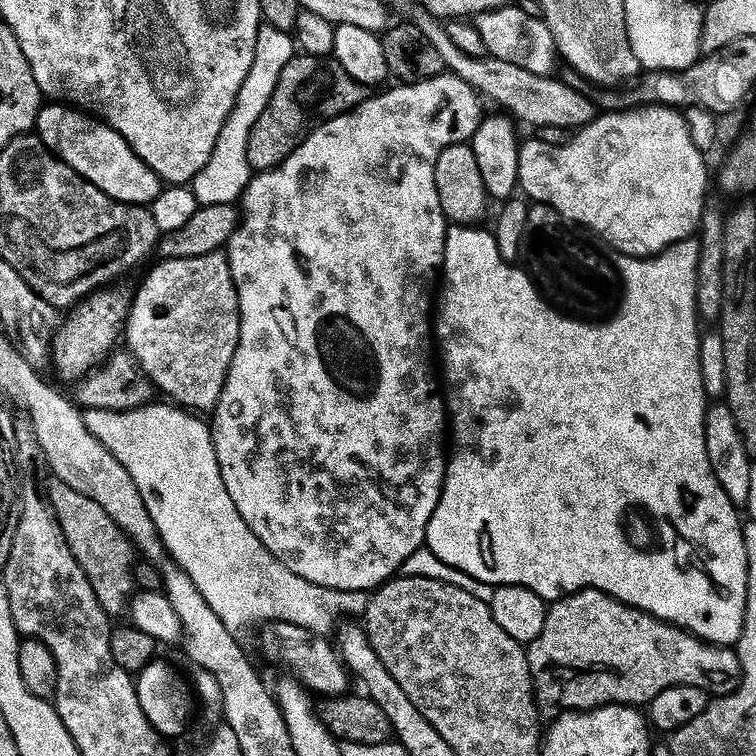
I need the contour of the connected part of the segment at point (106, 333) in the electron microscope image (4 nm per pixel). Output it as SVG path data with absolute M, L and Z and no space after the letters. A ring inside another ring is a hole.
M105 286L88 293L83 300L67 309L68 317L59 321L50 341L50 364L64 380L79 382L117 347L116 339L121 339L128 323L128 311L132 309L133 293L124 288ZM100 315L100 320L95 316ZM100 324L100 332L92 332Z

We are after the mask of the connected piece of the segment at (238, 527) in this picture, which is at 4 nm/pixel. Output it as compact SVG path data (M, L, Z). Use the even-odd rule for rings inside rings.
M149 402L143 408L130 408L127 412L90 408L84 412L84 421L90 434L94 434L94 438L98 438L98 442L102 442L102 446L106 446L106 450L110 450L110 454L114 454L122 466L126 466L130 478L134 478L134 486L138 486L138 494L142 494L142 502L146 502L150 518L154 518L154 526L162 538L165 553L191 578L194 586L198 586L202 598L206 598L210 607L225 618L233 616L240 620L243 616L265 616L265 621L284 620L304 627L313 634L331 633L337 627L336 619L343 612L363 613L365 593L339 592L336 588L306 582L306 578L298 578L298 574L279 564L264 549L250 526L242 522L242 514L238 514L234 502L230 502L230 494L226 494L211 427L205 421L203 424L200 421L203 419L191 411L168 402L156 403Z

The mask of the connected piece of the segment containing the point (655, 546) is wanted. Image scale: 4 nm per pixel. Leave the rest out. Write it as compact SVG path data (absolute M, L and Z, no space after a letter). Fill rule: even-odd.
M565 213L565 214L563 214L563 215L562 215L562 217L560 217L560 220L561 220L561 223L562 223L562 224L563 224L563 225L566 225L566 226L568 226L568 225L570 225L570 228L571 228L571 229L572 229L572 230L573 230L573 232L572 232L572 233L570 233L570 234L558 234L558 235L556 235L556 236L554 236L554 237L552 237L552 238L551 238L551 239L550 239L550 240L548 240L548 239L549 239L549 238L530 238L530 239L528 239L528 238L526 238L526 239L524 239L524 241L523 241L523 242L521 242L521 243L520 243L520 244L519 244L519 250L520 250L520 252L519 252L519 253L518 253L518 254L514 254L514 255L513 255L513 257L512 257L512 259L510 259L510 258L509 258L509 256L506 256L506 255L505 255L505 254L504 254L504 251L503 251L503 248L500 248L500 240L499 240L499 239L498 239L498 238L497 238L497 237L495 237L495 235L494 235L494 234L493 234L493 233L492 233L492 232L491 232L491 231L489 231L489 229L488 229L488 232L487 232L487 230L486 230L486 229L484 229L484 226L465 226L465 225L463 225L463 224L452 224L452 225L451 225L451 227L449 227L449 229L448 229L448 233L447 233L447 234L446 234L446 238L445 238L445 239L444 239L444 262L443 262L443 265L442 265L442 284L443 284L443 280L444 280L444 293L442 293L442 294L441 294L441 296L440 296L440 293L439 293L439 296L438 296L438 307L437 307L437 308L436 308L436 309L435 309L435 312L434 312L434 336L435 336L435 339L436 339L436 340L437 340L437 341L438 341L438 356L439 356L439 359L440 359L440 356L441 356L441 358L442 358L442 359L444 359L444 376L443 376L443 372L442 372L442 380L443 380L443 383L444 383L444 384L445 384L445 385L446 385L446 412L447 412L447 415L448 415L448 416L449 416L449 417L450 417L450 436L453 436L453 438L454 438L454 439L456 439L456 440L457 440L457 442L458 442L458 443L460 443L460 449L458 449L458 450L457 450L457 452L456 452L456 453L454 453L454 454L453 454L453 456L452 456L452 453L451 453L451 456L450 456L450 459L449 459L449 460L448 460L448 461L447 461L447 464L446 464L446 471L445 471L445 473L444 473L444 485L443 485L443 486L442 486L442 487L441 487L441 488L440 488L440 497L439 497L439 498L438 498L438 506L434 506L434 514L433 514L433 515L432 515L432 517L431 517L431 518L430 518L430 522L429 522L429 523L428 523L428 525L427 525L427 526L426 526L426 534L425 534L425 535L424 535L424 539L425 539L425 541L426 541L426 546L427 546L427 547L428 547L428 548L429 548L429 549L430 549L430 551L431 551L431 552L433 552L433 554L434 554L434 555L436 555L436 556L437 556L437 557L438 557L438 559L439 559L439 560L441 560L441 561L442 561L442 562L446 562L446 563L447 563L447 564L449 564L449 565L450 565L450 567L451 567L451 568L457 568L457 569L458 569L458 570L460 570L460 571L464 571L464 572L465 572L465 573L466 573L466 574L468 574L468 575L472 575L472 576L473 576L473 578L474 578L474 579L475 579L475 580L481 580L481 581L482 581L482 582L486 582L486 583L488 583L488 584L492 584L492 585L495 585L495 586L499 586L499 585L502 585L502 584L521 584L521 585L522 585L522 586L526 586L526 587L527 587L527 588L529 588L529 589L530 589L530 590L534 590L534 594L538 594L538 595L539 595L539 596L541 596L541 597L542 597L542 598L543 598L543 599L544 599L544 601L546 601L546 602L555 602L555 601L557 601L557 600L559 600L559 599L560 599L560 597L561 597L561 596L567 596L567 595L568 595L568 593L569 593L569 592L579 592L579 591L580 591L580 589L582 589L582 588L597 588L597 589L598 589L598 590L602 590L602 591L603 591L603 592L604 592L604 593L605 593L605 594L607 594L607 595L608 595L608 596L612 596L612 597L613 597L613 598L615 598L615 599L616 599L616 600L620 600L620 601L621 601L621 602L623 602L623 603L624 603L624 604L628 604L628 605L629 605L629 606L630 606L630 607L631 607L631 608L637 608L637 609L638 609L638 610L642 610L642 611L643 611L643 612L649 612L649 614L651 614L651 615L652 615L652 616L657 616L657 617L658 617L658 619L660 619L660 620L665 620L665 622L666 622L666 623L667 623L667 624L676 624L676 625L678 625L678 626L679 626L679 628L686 628L686 629L688 629L688 631L690 631L690 632L692 632L692 633L694 633L694 635L696 635L696 636L698 636L698 637L700 637L700 639L701 639L701 640L703 640L703 641L705 641L705 642L707 642L707 643L710 643L710 644L723 644L723 645L725 645L725 646L732 646L732 645L735 645L735 643L736 643L736 639L737 639L737 638L738 638L738 637L740 637L740 631L741 631L741 630L742 630L742 622L743 622L743 621L744 621L744 607L745 607L745 606L746 606L746 546L745 546L745 545L744 545L744 543L743 543L743 542L742 542L742 520L739 520L739 518L738 518L738 517L736 517L736 512L738 512L738 508L737 508L737 505L734 505L734 504L732 504L732 503L731 503L731 502L730 502L730 498L726 498L726 490L722 490L722 486L718 486L718 478L714 478L714 474L713 474L713 473L712 473L712 471L711 471L711 470L710 470L710 458L706 458L706 438L705 438L705 437L704 437L704 414L705 414L705 412L707 412L707 410L708 410L708 408L709 408L709 405L710 405L710 400L709 400L709 397L707 397L707 396L705 396L705 394L704 394L704 387L703 387L703 386L702 386L702 370L701 370L701 369L700 369L700 359L699 359L699 358L698 358L698 350L699 350L699 349L700 349L700 337L701 337L701 335L702 335L702 328L699 328L699 326L698 326L698 325L696 325L696 320L697 320L697 321L698 321L698 313L697 313L697 310L696 310L696 271L697 271L697 270L698 270L698 254L699 254L699 253L700 253L700 241L699 241L699 239L696 239L696 238L689 238L689 239L686 239L686 240L679 240L679 241L678 241L678 243L677 243L677 242L676 242L676 241L675 241L675 240L668 240L668 242L667 242L667 243L665 243L665 244L662 244L662 245L661 245L661 246L660 246L660 248L653 248L653 249L652 249L652 251L646 251L646 252L644 252L644 253L638 253L638 252L633 252L633 251L630 251L630 252L628 252L628 251L627 251L627 249L623 249L623 248L620 248L620 246L619 246L619 245L616 245L616 244L613 244L613 243L612 243L612 242L611 242L611 241L610 241L610 240L608 240L608 238L607 238L607 237L606 237L606 236L604 236L604 233L602 233L602 232L599 232L599 231L597 231L597 228L593 228L593 226L592 226L592 224L588 224L588 223L584 223L584 220L577 220L577 218L575 218L575 217L572 217L572 216L568 216L568 213Z

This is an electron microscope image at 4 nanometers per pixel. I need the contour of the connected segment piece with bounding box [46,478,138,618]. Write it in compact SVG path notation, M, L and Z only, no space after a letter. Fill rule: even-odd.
M52 478L49 481L46 503L52 515L58 518L58 526L62 526L70 554L74 554L78 566L82 566L104 613L109 618L116 618L123 612L125 615L138 588L136 576L132 573L138 553L132 539L120 529L114 518L110 518L110 514L106 514L106 510L102 510L102 506L98 506L98 502L94 502L94 498L74 490L74 486L66 486L66 482L61 480Z

